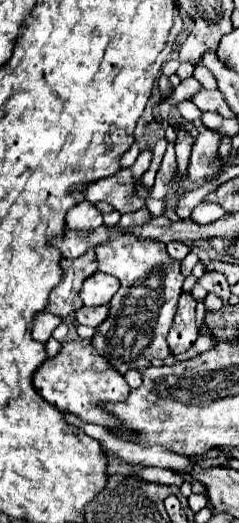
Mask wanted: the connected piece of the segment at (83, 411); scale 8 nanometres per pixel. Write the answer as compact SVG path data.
M63 341L55 357L49 357L33 373L35 391L59 411L79 415L83 421L107 425L107 413L99 409L99 401L123 401L131 391L123 375L105 361L89 341Z

